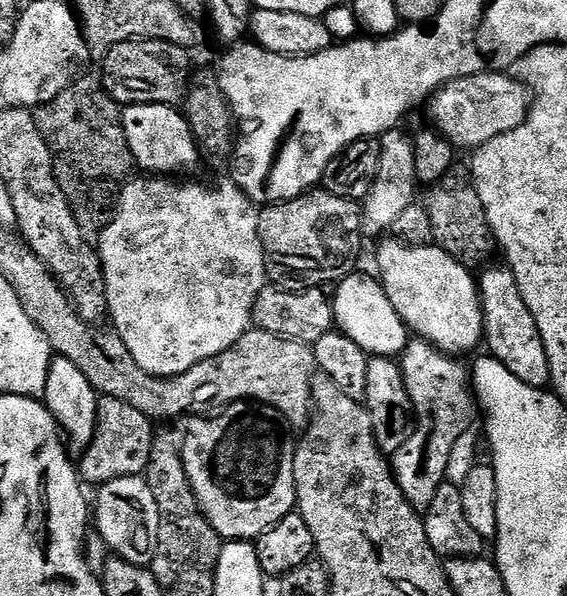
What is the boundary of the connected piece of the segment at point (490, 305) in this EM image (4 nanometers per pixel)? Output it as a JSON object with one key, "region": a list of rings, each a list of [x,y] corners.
{"region":[[[487,267],[478,274],[477,284],[479,298],[483,304],[483,336],[490,356],[496,357],[521,383],[529,383],[529,387],[547,389],[551,384],[549,371],[549,355],[545,355],[545,343],[541,339],[541,331],[537,331],[537,323],[533,319],[533,311],[525,307],[525,299],[521,299],[517,279],[510,268],[491,269]]]}

